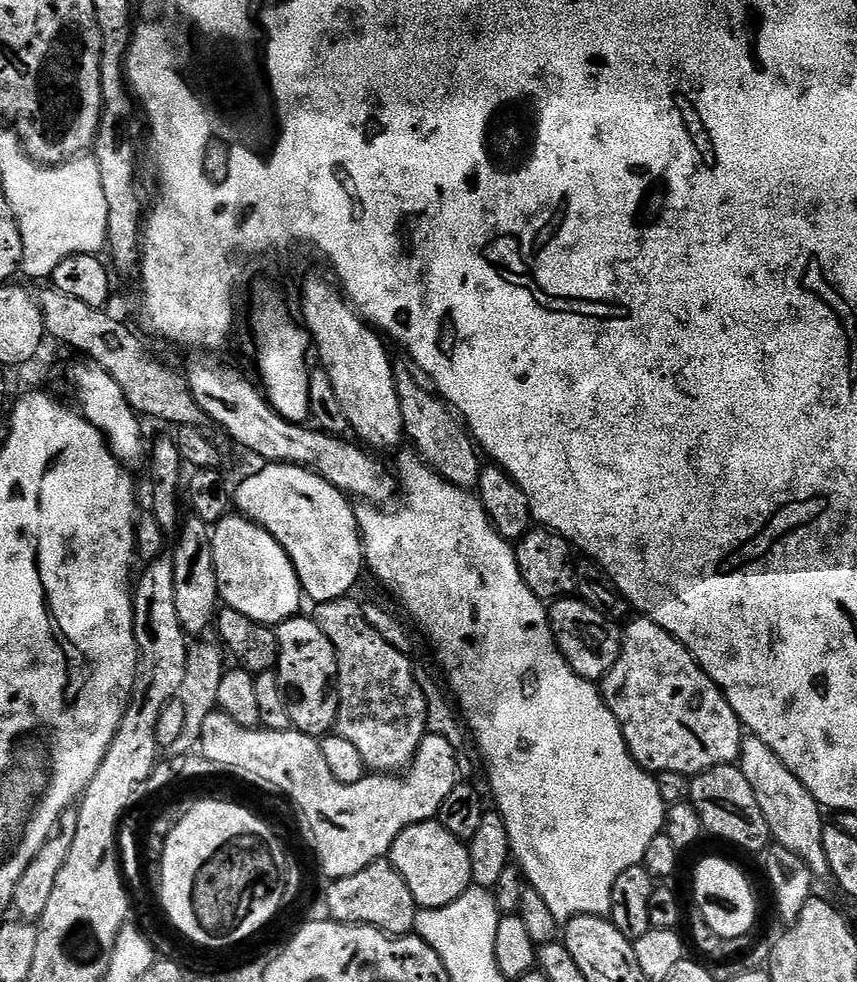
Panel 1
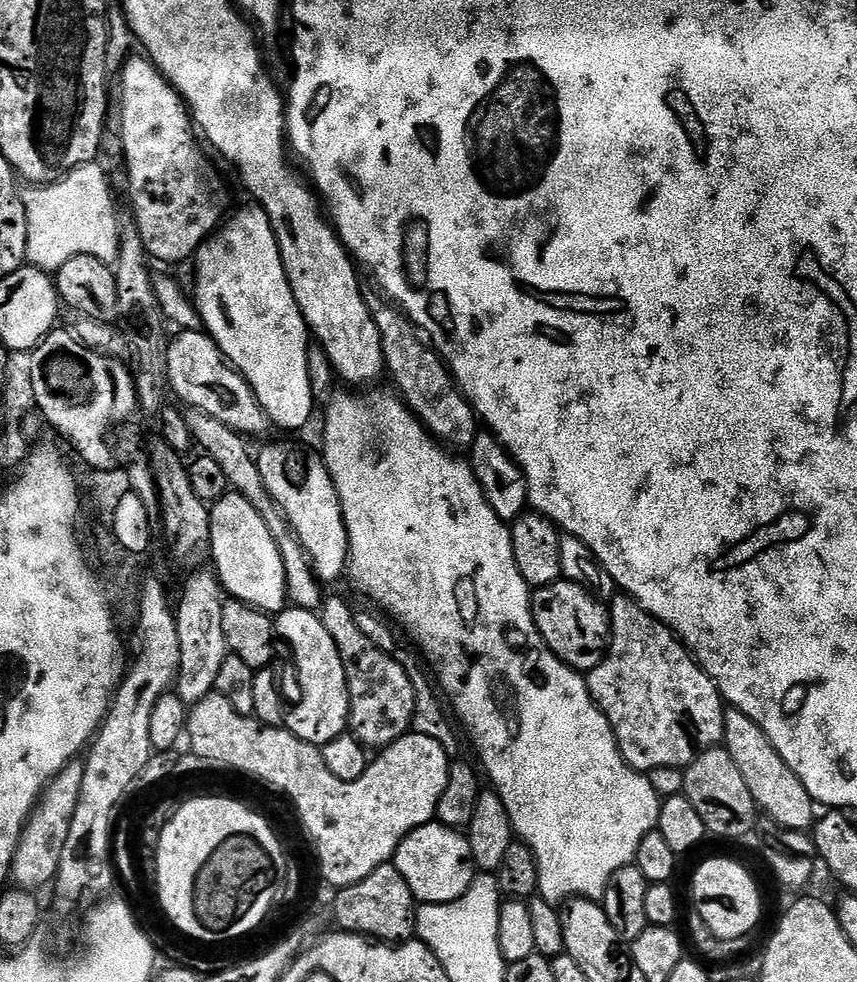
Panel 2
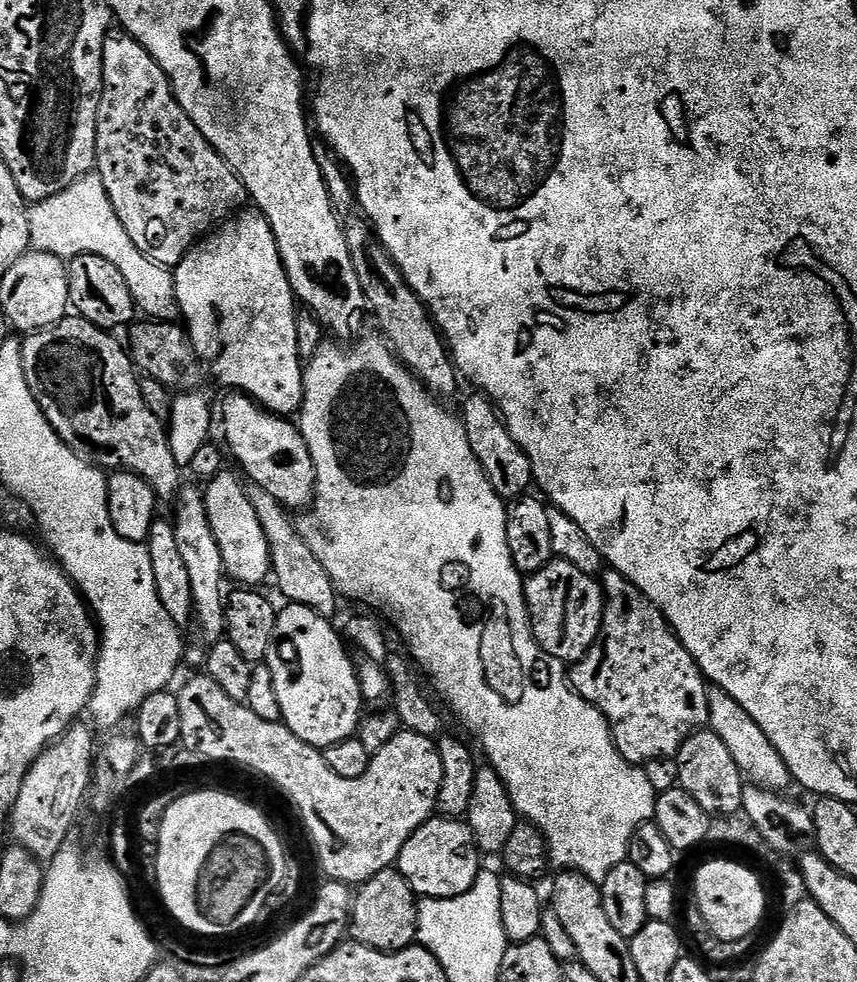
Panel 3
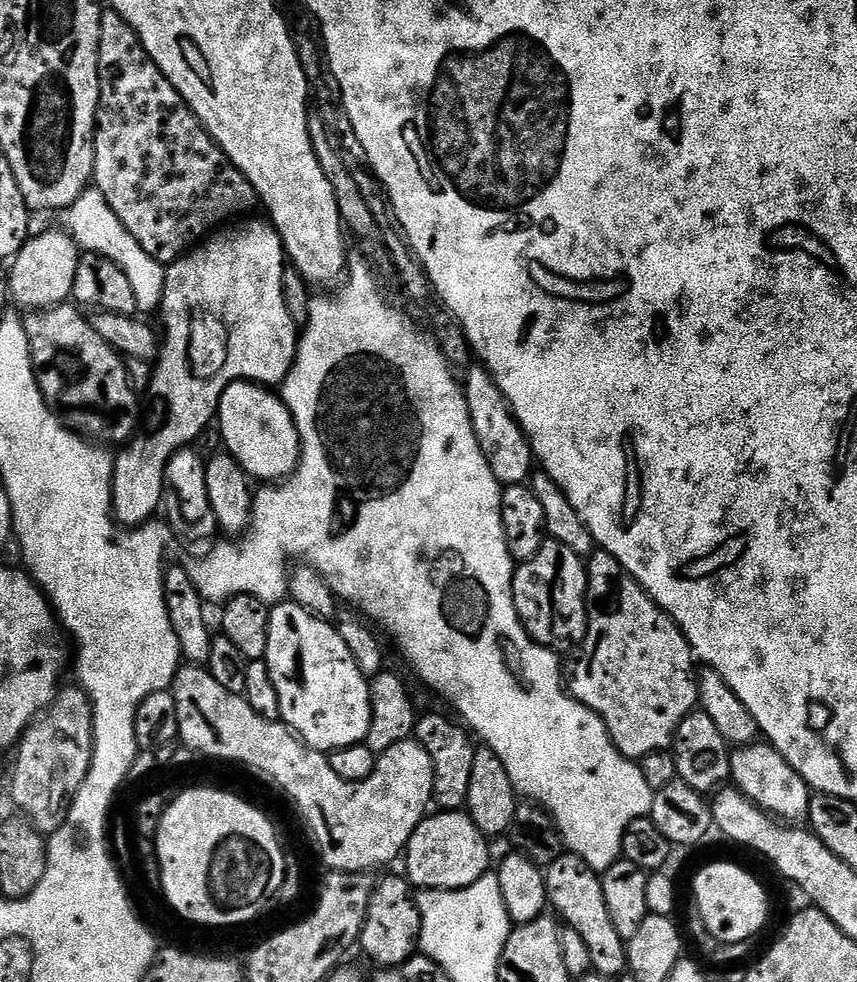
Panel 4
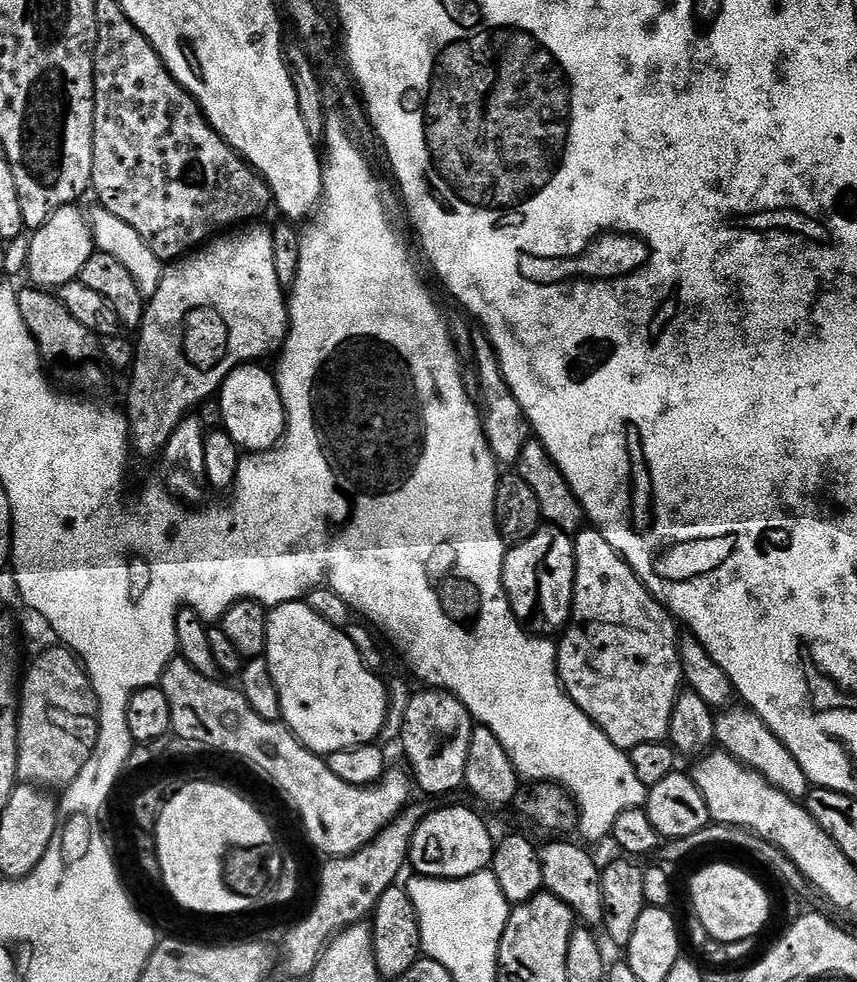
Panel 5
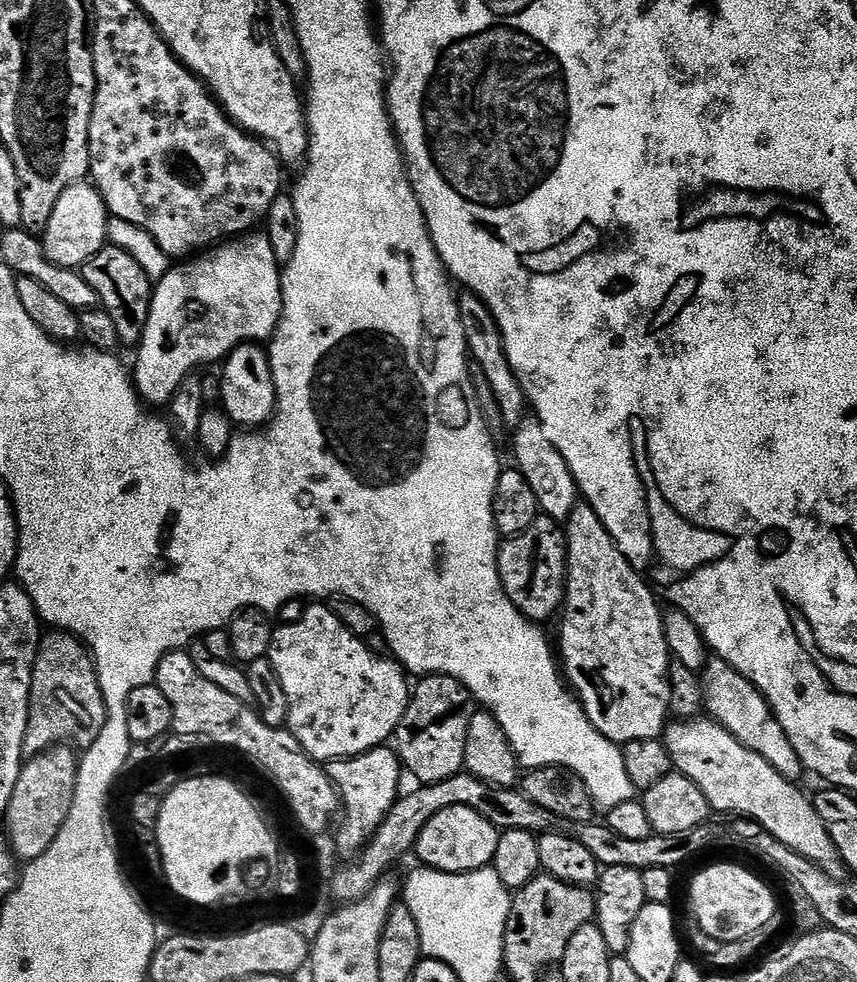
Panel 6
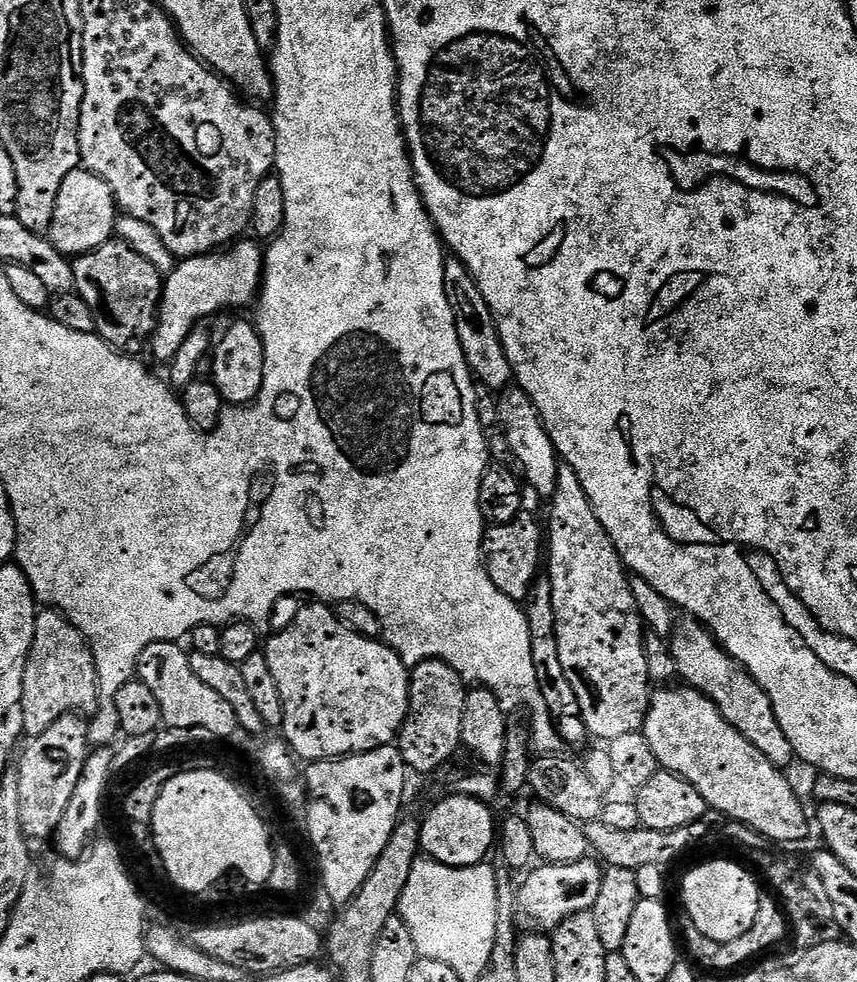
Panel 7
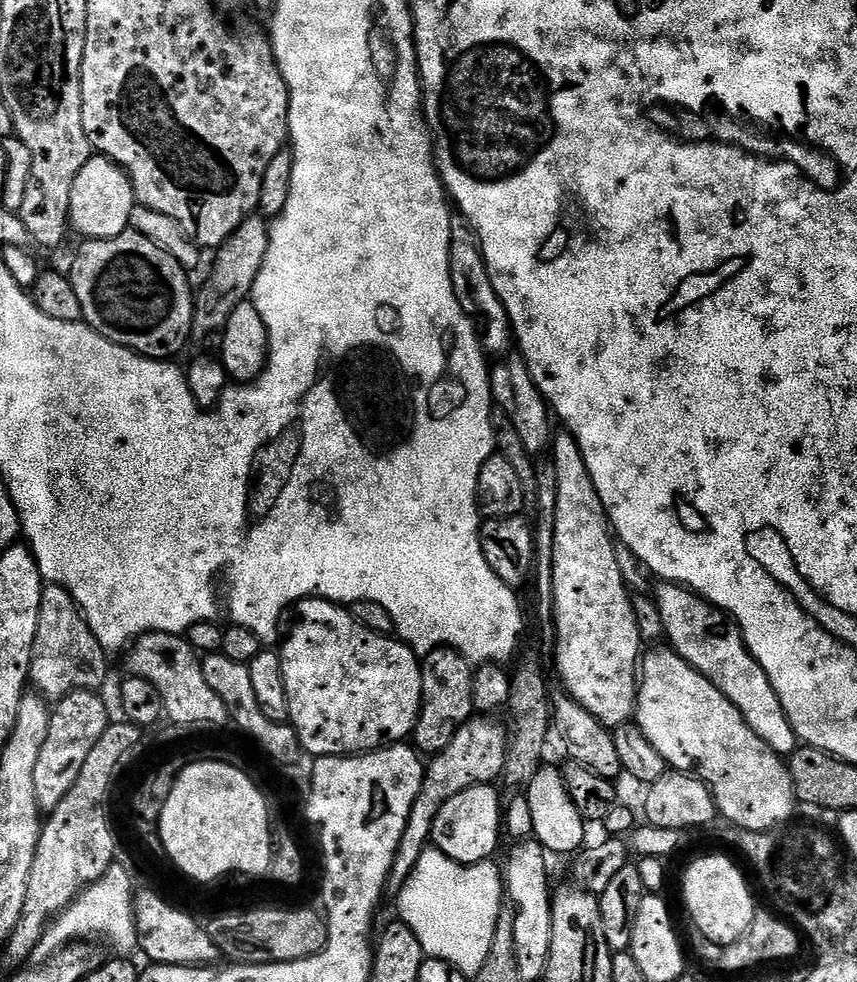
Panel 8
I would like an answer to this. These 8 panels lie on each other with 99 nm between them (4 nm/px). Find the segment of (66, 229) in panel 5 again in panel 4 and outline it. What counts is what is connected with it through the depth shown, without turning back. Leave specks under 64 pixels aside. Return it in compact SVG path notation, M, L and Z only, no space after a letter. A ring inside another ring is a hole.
M67 231L64 232L44 232L41 236L33 235L22 246L22 250L14 257L10 264L8 273L8 291L13 305L16 304L23 310L39 310L41 308L55 308L58 304L63 304L71 297L74 286L74 274L78 274L78 262L82 255L82 250L77 246L75 240Z

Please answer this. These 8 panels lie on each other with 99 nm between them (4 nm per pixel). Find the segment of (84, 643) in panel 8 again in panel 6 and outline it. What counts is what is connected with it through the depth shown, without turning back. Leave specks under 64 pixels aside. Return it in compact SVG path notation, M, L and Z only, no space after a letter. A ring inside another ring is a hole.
M45 631L36 651L30 686L30 710L24 739L25 757L31 758L61 746L72 750L87 750L98 738L98 734L102 734L105 722L106 702L102 698L92 653L71 632Z

